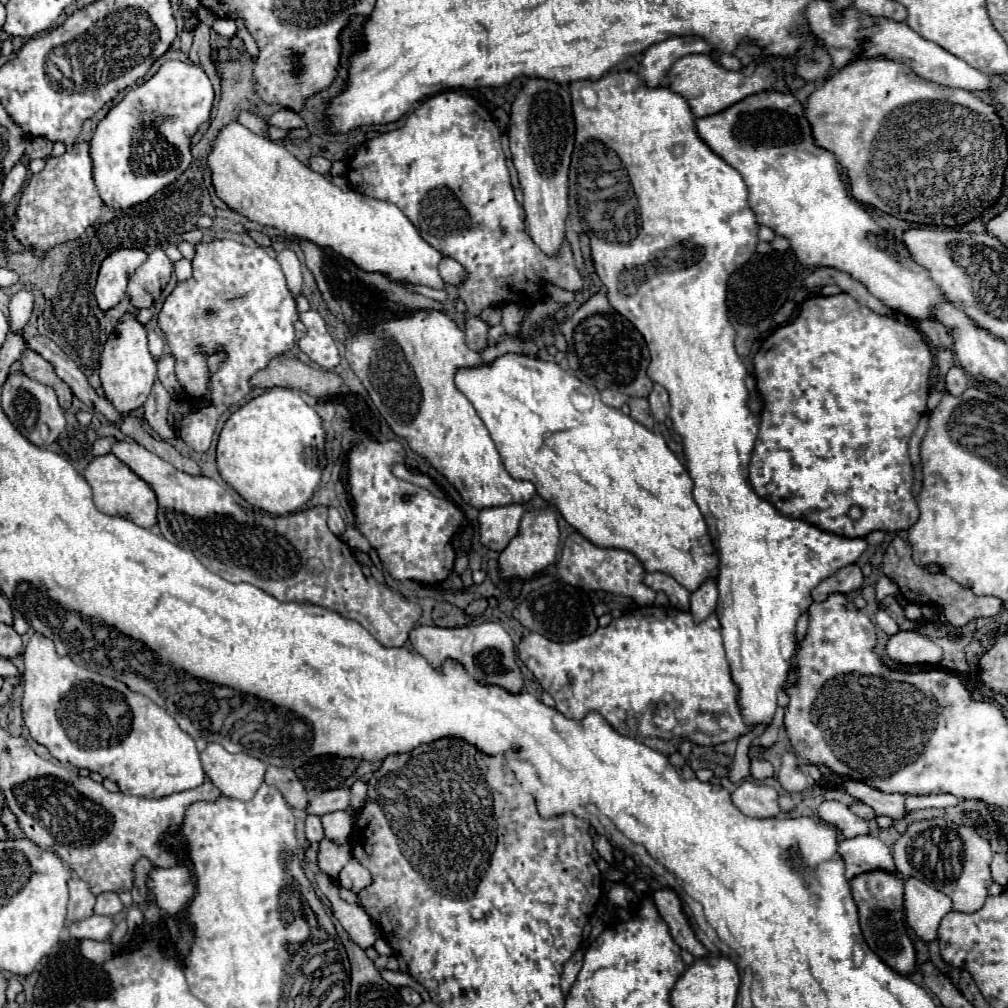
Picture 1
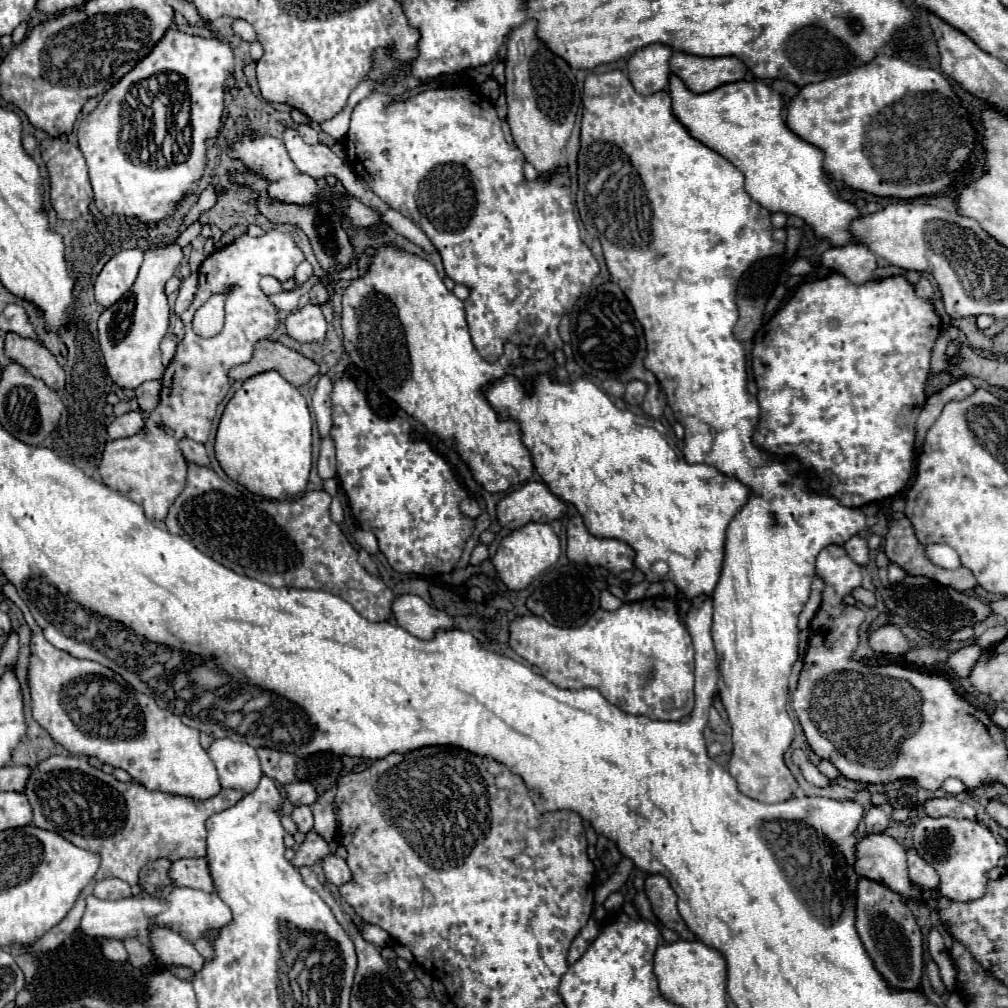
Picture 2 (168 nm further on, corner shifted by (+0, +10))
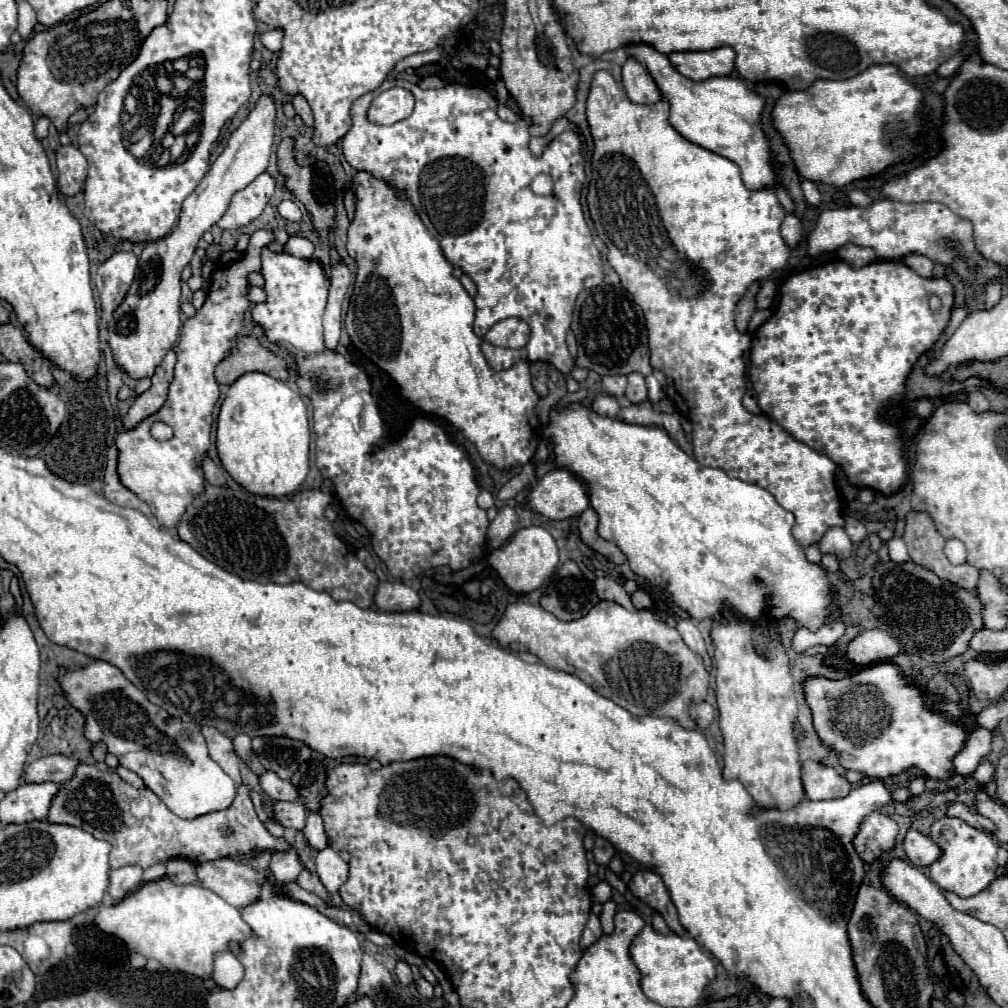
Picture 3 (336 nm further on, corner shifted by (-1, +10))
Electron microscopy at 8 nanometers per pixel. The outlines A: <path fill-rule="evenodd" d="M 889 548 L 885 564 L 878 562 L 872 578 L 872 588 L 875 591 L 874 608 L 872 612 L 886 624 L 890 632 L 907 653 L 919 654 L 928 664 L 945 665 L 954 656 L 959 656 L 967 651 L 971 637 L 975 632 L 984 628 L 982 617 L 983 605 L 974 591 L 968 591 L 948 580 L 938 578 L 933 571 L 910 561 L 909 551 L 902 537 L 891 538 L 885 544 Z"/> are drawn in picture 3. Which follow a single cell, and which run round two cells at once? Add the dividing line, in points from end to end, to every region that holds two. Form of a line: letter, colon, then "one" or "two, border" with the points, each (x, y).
A: two, border (887, 559), (889, 558), (898, 564), (910, 561)

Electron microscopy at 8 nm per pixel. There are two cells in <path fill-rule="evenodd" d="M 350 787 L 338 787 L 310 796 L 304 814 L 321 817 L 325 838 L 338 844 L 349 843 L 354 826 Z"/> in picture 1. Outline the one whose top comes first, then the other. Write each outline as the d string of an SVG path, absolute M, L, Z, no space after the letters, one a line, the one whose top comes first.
M338 787L324 791L324 793L314 794L310 796L304 814L315 814L322 817L323 814L330 812L350 811L352 810L350 793L350 787Z
M336 811L323 814L321 817L325 838L338 844L349 843L354 826L353 815L350 811Z

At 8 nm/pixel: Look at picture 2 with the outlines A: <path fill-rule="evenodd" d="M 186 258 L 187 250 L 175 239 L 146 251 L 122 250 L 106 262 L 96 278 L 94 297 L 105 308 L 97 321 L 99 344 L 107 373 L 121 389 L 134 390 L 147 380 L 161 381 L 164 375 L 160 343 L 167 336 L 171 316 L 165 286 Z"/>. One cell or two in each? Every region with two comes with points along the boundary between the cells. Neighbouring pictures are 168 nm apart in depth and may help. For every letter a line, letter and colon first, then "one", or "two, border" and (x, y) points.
A: two, border (143, 251), (139, 270), (129, 290), (105, 309)

